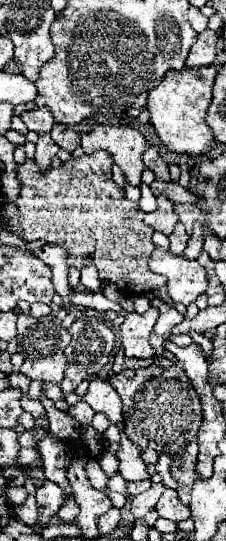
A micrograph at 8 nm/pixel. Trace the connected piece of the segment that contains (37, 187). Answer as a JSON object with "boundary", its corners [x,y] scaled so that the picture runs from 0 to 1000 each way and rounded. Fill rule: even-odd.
{"boundary":[[[420,279],[412,287],[358,287],[350,294],[305,294],[270,309],[217,309],[199,320],[173,320],[155,298],[111,298],[111,305],[75,309],[75,327],[93,335],[93,360],[75,368],[84,409],[102,416],[102,442],[164,445],[199,442],[217,453],[270,453],[305,464],[296,490],[305,494],[367,494],[376,479],[403,479],[438,501],[438,516],[456,523],[500,523],[544,538],[588,542],[650,542],[712,527],[730,527],[721,508],[668,505],[650,479],[677,464],[677,423],[633,412],[633,390],[615,390],[606,375],[562,372],[553,353],[509,342],[491,331],[491,287],[473,279]]]}

